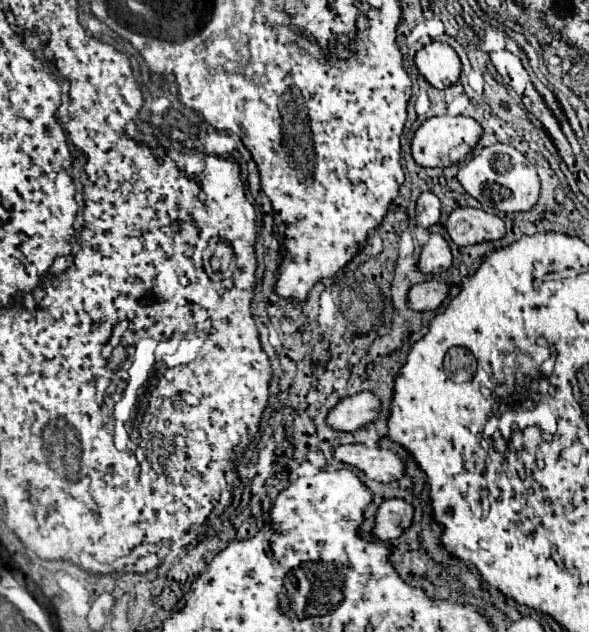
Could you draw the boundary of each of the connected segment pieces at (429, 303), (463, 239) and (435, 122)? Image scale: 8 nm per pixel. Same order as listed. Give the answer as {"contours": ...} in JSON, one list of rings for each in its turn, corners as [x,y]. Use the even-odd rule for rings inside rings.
{"contours":[[[[426,280],[414,284],[408,290],[408,308],[410,310],[436,310],[442,300],[448,296],[448,284],[440,280]]],[[[456,208],[448,220],[446,230],[454,244],[470,246],[484,240],[498,240],[506,232],[504,222],[486,210],[476,208]]],[[[432,116],[428,118],[412,138],[412,158],[418,166],[424,168],[436,168],[436,166],[450,166],[456,162],[462,162],[476,142],[482,136],[482,128],[474,118],[468,116]]]]}

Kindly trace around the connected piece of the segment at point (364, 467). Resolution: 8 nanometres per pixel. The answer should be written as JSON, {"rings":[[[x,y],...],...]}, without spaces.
{"rings":[[[364,444],[338,446],[334,450],[334,458],[338,462],[358,468],[360,472],[366,474],[366,478],[378,482],[394,482],[404,474],[402,458],[378,446],[370,446],[370,448]]]}

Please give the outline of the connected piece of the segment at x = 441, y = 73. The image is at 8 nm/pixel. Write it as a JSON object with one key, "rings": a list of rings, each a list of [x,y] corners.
{"rings":[[[430,42],[416,52],[414,64],[428,84],[434,88],[446,88],[458,82],[460,58],[458,54],[442,42]]]}

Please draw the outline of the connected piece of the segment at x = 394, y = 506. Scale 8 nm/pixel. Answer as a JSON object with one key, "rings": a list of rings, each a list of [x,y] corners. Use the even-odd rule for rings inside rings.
{"rings":[[[384,500],[374,516],[372,534],[378,540],[398,538],[412,522],[412,504],[406,500]]]}

